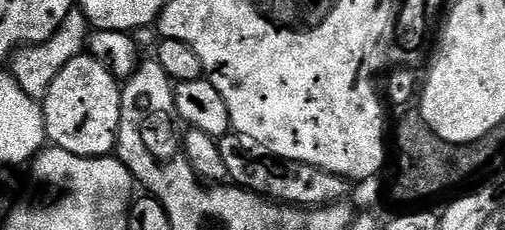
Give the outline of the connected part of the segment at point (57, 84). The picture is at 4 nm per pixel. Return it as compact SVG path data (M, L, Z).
M88 55L77 56L55 76L43 100L45 135L56 148L79 157L107 157L114 152L121 114L121 85L103 63Z

